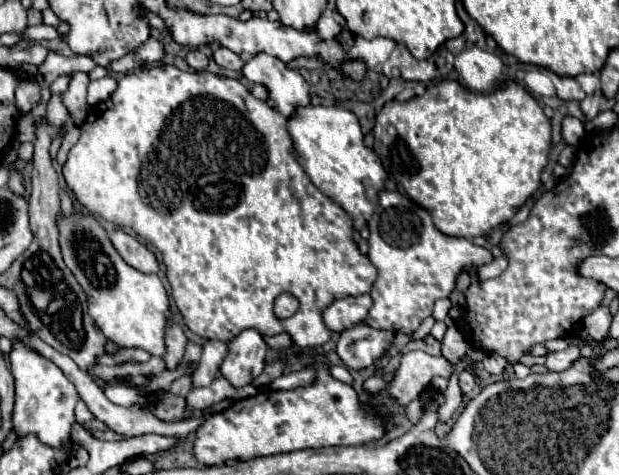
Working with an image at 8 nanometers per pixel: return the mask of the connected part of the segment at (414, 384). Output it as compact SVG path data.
M410 351L402 355L400 367L390 383L382 389L388 397L392 397L398 405L408 405L416 399L424 387L432 381L432 377L452 377L456 367L446 357L432 357L424 351Z

